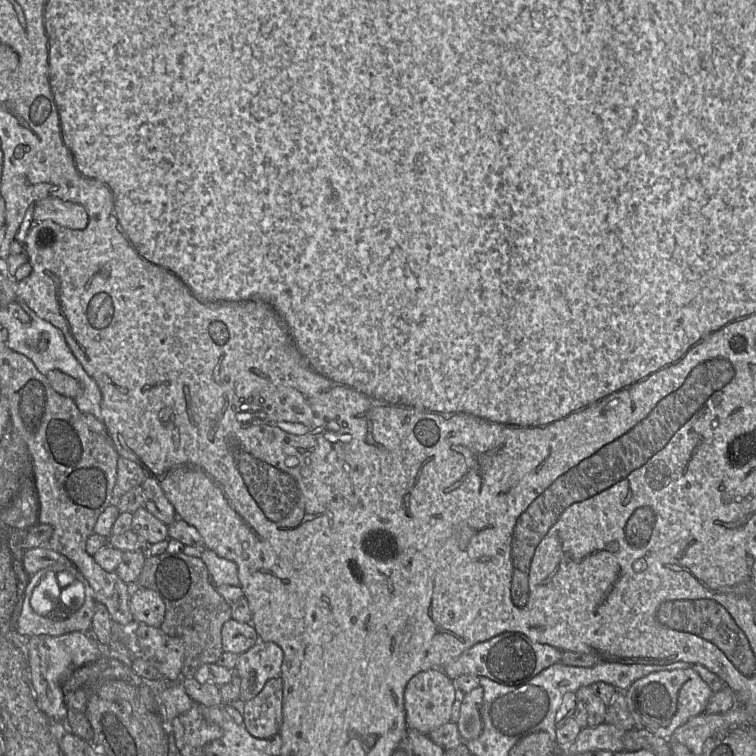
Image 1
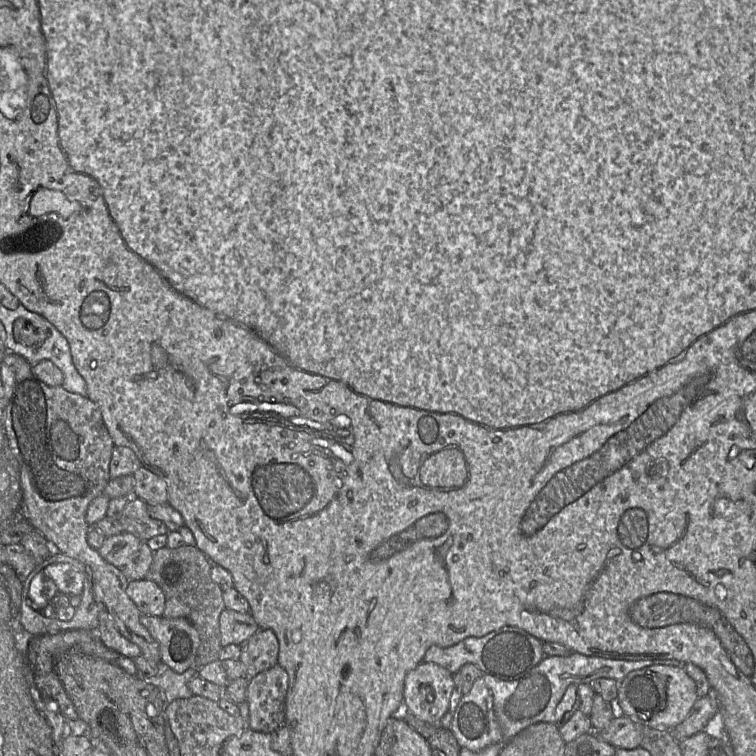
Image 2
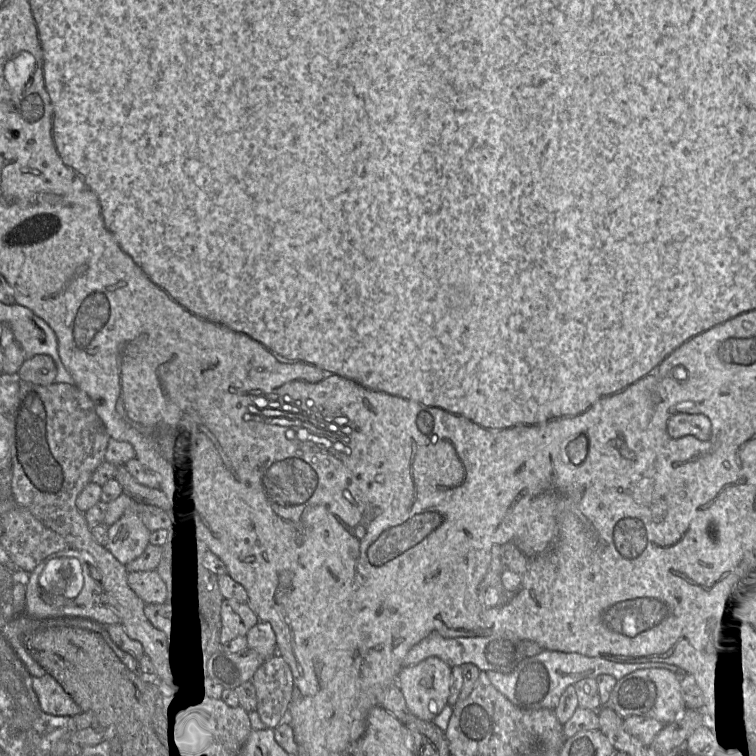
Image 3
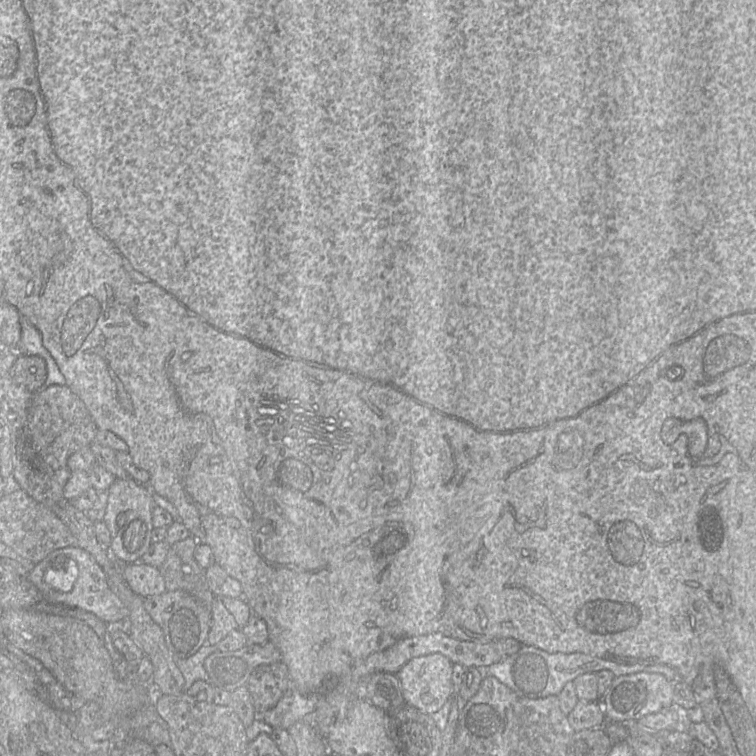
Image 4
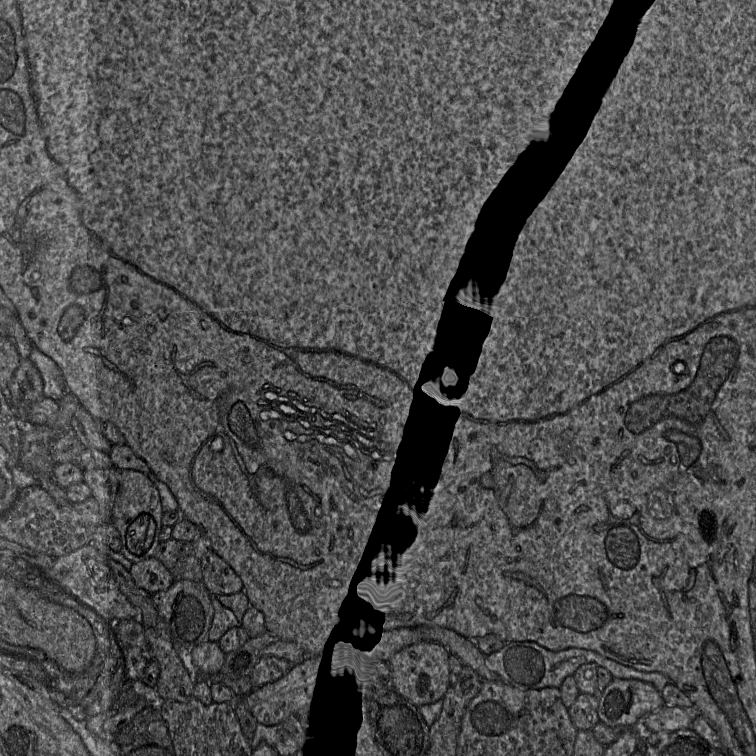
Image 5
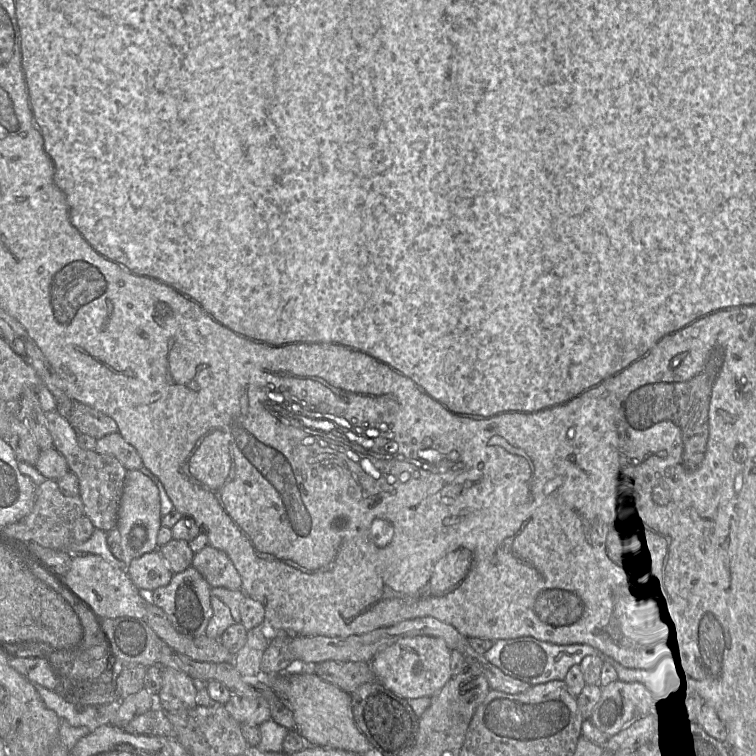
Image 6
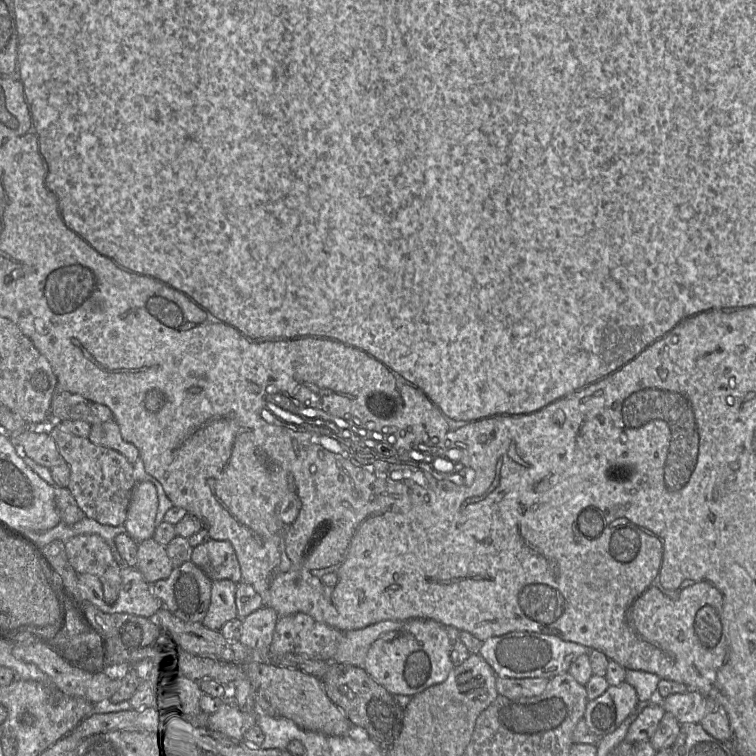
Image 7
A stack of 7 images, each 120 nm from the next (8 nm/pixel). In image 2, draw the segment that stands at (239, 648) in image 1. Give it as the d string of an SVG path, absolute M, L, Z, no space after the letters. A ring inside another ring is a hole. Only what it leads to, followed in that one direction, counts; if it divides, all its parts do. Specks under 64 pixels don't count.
M227 608L220 614L219 626L222 647L230 644L241 646L260 629L250 612L240 613Z

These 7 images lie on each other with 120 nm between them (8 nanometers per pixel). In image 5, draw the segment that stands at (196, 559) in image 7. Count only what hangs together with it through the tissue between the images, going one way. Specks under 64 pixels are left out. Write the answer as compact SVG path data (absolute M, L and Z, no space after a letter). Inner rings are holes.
M213 550L200 559L202 583L212 594L230 595L243 591L243 582L235 571Z

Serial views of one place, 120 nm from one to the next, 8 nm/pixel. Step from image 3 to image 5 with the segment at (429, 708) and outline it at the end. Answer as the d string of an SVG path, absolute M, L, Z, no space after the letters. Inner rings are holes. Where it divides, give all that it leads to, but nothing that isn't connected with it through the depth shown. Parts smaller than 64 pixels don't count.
M420 641L404 647L386 662L391 689L417 707L442 699L450 686L449 657L446 648L437 642Z

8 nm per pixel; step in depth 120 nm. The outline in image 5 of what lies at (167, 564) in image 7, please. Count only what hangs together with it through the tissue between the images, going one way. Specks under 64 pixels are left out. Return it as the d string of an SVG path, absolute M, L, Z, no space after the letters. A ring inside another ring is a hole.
M153 556L133 563L128 571L135 585L150 594L167 590L175 581L170 570Z

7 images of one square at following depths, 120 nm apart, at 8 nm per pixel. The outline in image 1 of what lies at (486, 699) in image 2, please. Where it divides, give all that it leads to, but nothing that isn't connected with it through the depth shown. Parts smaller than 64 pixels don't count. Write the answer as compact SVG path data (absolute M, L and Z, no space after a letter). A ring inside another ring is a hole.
M481 685L464 695L459 719L456 722L463 741L470 741L480 736L483 730L482 704L484 690Z

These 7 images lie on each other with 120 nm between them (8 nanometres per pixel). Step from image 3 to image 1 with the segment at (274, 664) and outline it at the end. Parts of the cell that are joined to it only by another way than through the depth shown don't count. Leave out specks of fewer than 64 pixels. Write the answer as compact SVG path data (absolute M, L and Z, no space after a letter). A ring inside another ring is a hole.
M283 680L267 681L262 691L243 705L244 726L254 737L270 739L280 732L283 722Z

